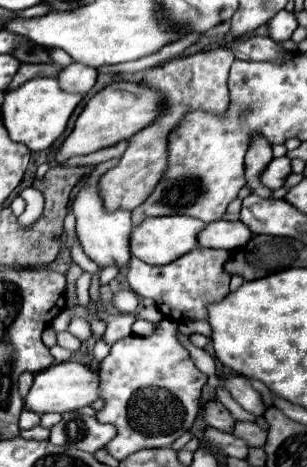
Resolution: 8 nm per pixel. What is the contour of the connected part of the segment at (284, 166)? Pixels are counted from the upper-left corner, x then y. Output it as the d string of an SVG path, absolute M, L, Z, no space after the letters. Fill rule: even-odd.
M287 156L281 158L273 158L267 168L261 172L261 184L267 186L269 190L281 188L285 178L291 174L291 160Z

